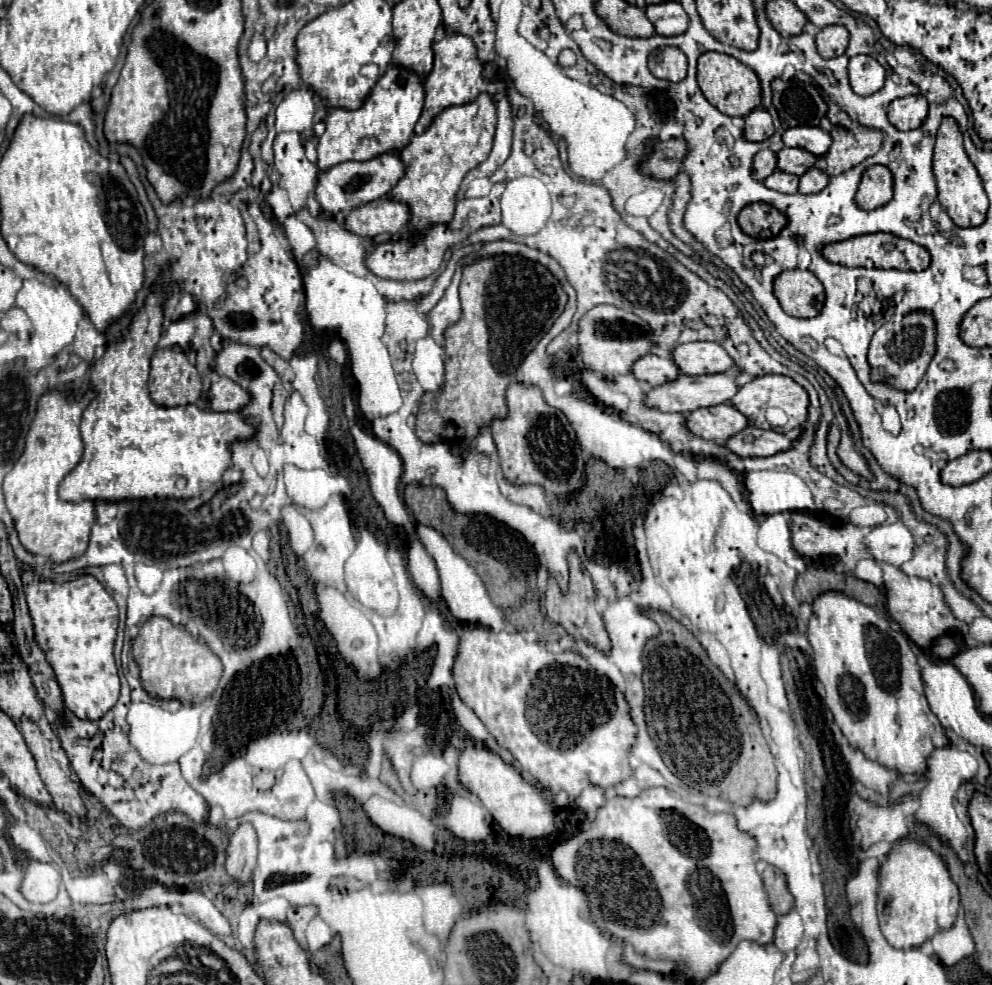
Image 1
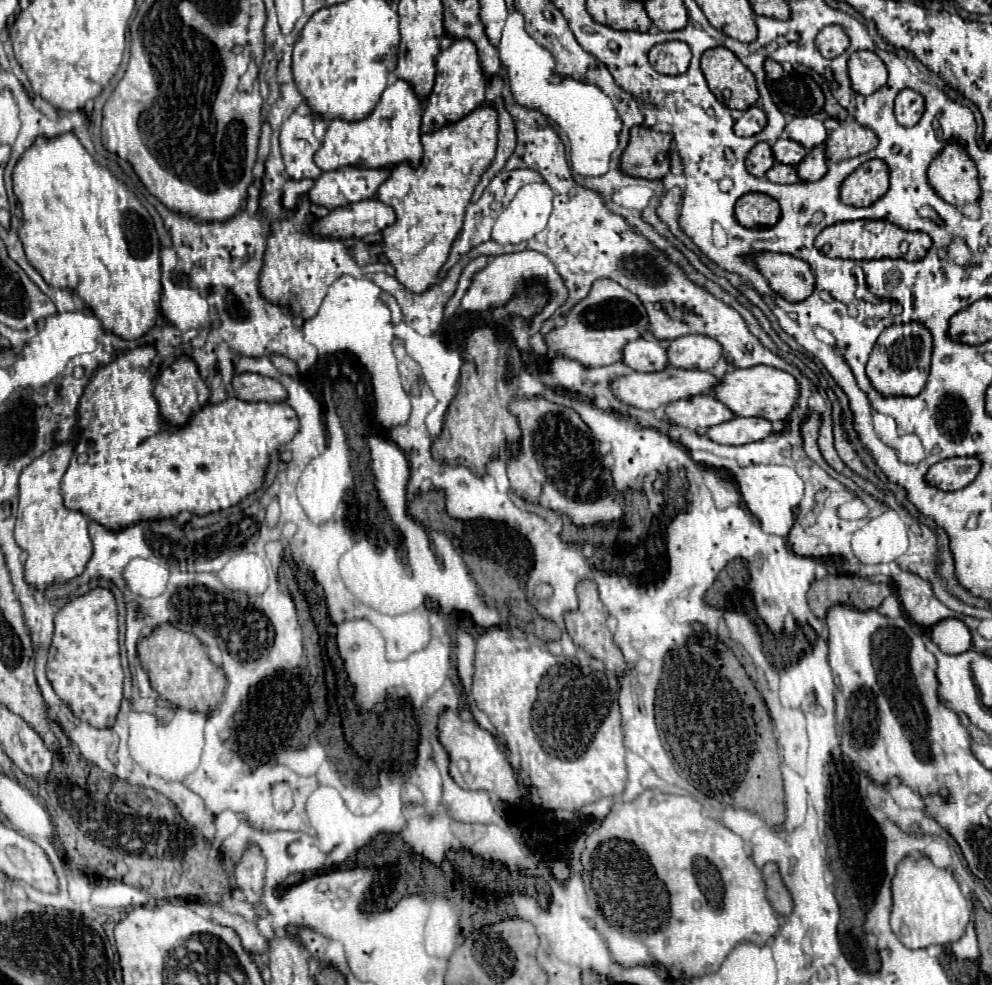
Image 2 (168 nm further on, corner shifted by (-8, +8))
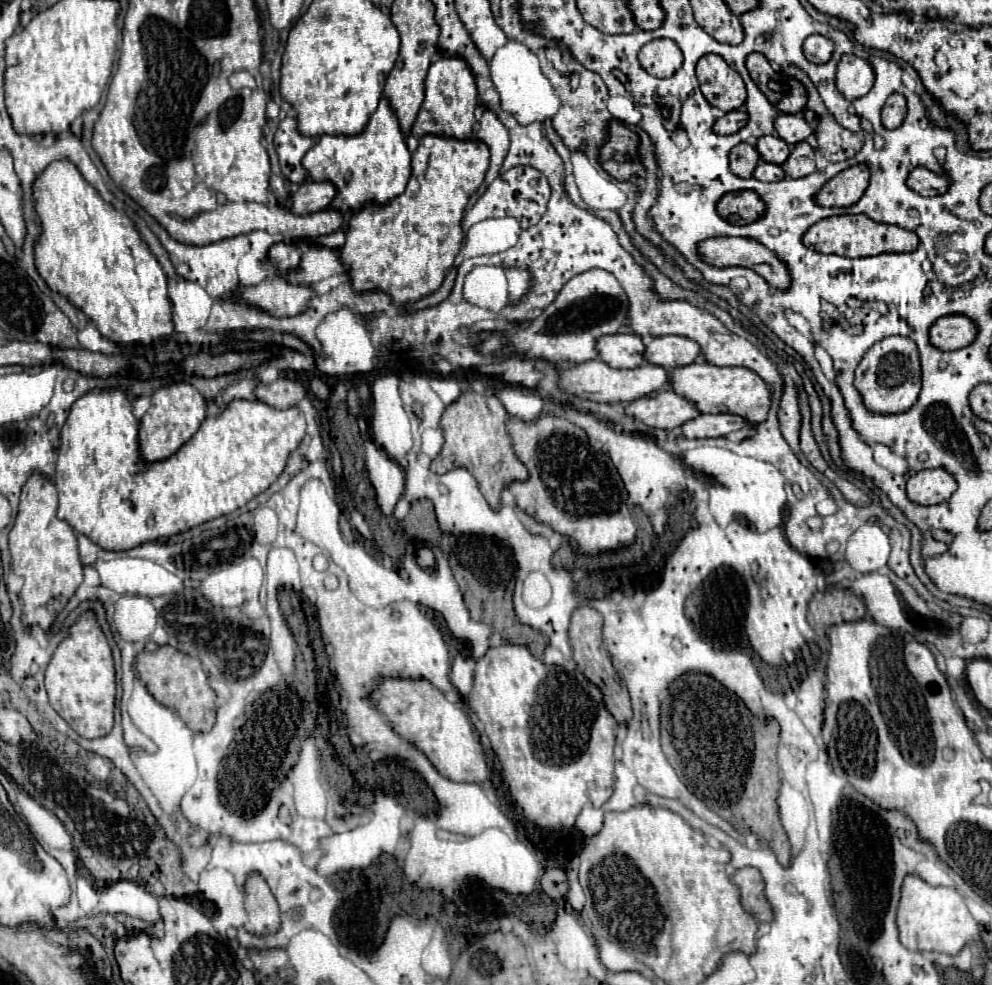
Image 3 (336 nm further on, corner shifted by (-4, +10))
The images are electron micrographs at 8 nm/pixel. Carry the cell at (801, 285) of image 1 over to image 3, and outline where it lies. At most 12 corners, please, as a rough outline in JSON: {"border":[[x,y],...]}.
{"border":[[748,238],[700,242],[704,262],[744,266],[776,290],[790,270],[764,244]]}

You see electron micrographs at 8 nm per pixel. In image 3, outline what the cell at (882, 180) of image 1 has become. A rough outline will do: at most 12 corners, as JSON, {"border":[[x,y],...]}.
{"border":[[850,166],[822,186],[820,206],[852,206],[868,188],[870,170]]}

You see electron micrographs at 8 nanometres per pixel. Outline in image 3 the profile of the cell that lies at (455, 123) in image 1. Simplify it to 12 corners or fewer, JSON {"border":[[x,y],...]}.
{"border":[[426,134],[406,190],[348,220],[356,292],[440,288],[490,162]]}

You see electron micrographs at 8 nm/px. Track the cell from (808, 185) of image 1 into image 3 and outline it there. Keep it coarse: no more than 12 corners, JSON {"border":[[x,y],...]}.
{"border":[[808,142],[796,144],[782,164],[792,178],[816,172],[814,148]]}

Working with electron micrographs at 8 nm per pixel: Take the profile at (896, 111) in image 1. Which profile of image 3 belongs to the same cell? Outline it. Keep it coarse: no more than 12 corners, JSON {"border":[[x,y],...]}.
{"border":[[892,94],[882,108],[882,124],[898,128],[906,118],[906,98]]}

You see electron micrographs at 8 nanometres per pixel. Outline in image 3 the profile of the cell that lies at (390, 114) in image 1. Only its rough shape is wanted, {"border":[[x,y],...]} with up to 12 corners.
{"border":[[388,98],[360,134],[320,136],[302,166],[334,208],[400,196],[412,152]]}

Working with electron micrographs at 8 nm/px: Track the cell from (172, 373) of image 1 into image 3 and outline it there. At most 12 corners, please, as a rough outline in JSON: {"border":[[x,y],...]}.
{"border":[[176,380],[140,420],[146,462],[164,460],[206,418],[204,396]]}

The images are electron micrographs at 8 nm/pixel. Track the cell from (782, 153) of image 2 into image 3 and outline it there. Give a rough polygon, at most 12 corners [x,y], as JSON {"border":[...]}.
{"border":[[762,136],[756,144],[764,162],[784,164],[790,146],[778,136]]}

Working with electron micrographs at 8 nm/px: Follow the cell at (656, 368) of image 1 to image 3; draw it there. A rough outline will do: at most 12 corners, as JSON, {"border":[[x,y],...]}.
{"border":[[612,334],[596,344],[612,368],[644,362],[638,334]]}

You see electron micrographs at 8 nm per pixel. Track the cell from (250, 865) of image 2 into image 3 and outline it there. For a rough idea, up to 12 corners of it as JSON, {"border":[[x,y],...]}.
{"border":[[250,874],[244,906],[252,934],[270,934],[280,912],[266,880]]}

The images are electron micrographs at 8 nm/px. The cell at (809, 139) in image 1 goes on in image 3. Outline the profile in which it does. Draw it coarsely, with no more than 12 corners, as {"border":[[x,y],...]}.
{"border":[[780,114],[778,136],[790,146],[814,134],[802,114]]}

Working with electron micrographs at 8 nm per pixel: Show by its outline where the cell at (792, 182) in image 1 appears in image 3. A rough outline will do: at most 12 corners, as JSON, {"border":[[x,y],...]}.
{"border":[[762,162],[754,170],[760,182],[784,180],[782,166]]}

